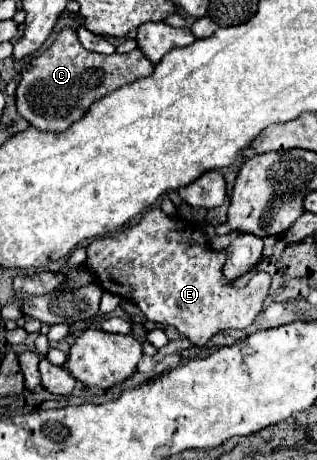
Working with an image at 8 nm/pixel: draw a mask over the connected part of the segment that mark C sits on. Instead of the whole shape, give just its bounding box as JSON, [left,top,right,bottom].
[16,28,154,132]

